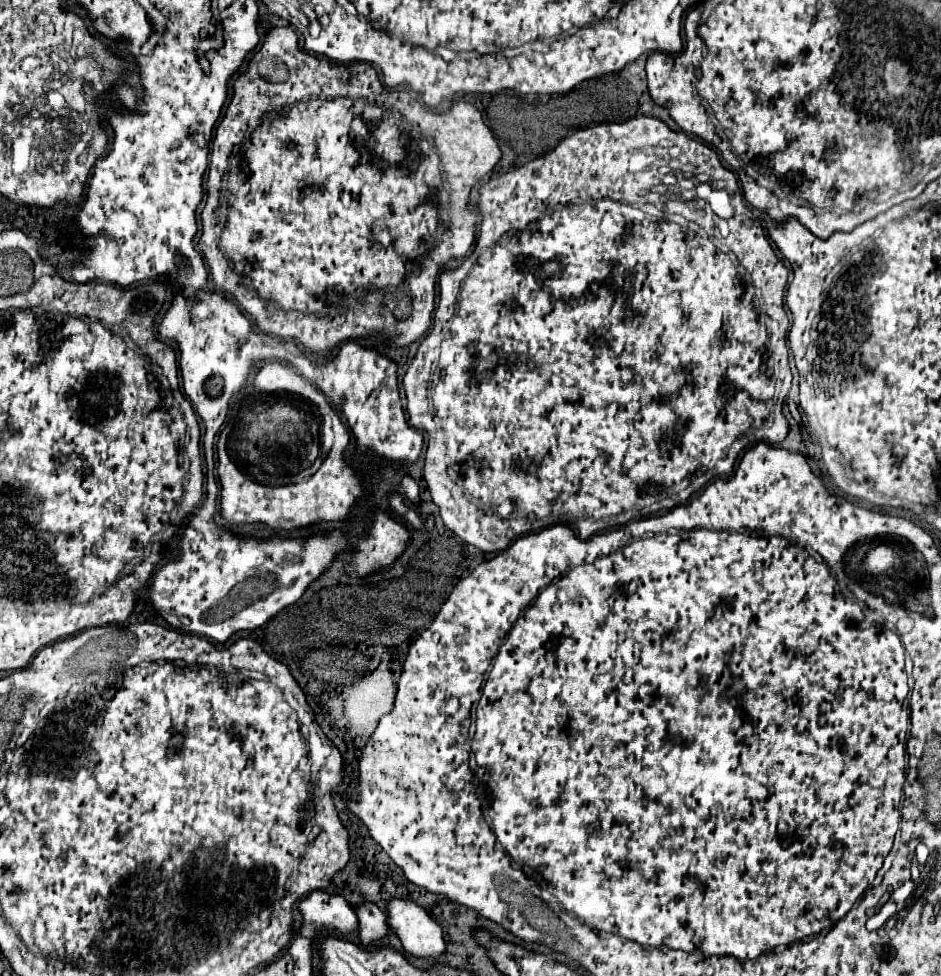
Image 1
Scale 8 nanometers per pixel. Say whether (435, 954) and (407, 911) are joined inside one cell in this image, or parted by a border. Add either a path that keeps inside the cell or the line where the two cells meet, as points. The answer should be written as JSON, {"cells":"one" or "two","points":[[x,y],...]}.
{"cells":"one","points":[[423,933]]}

